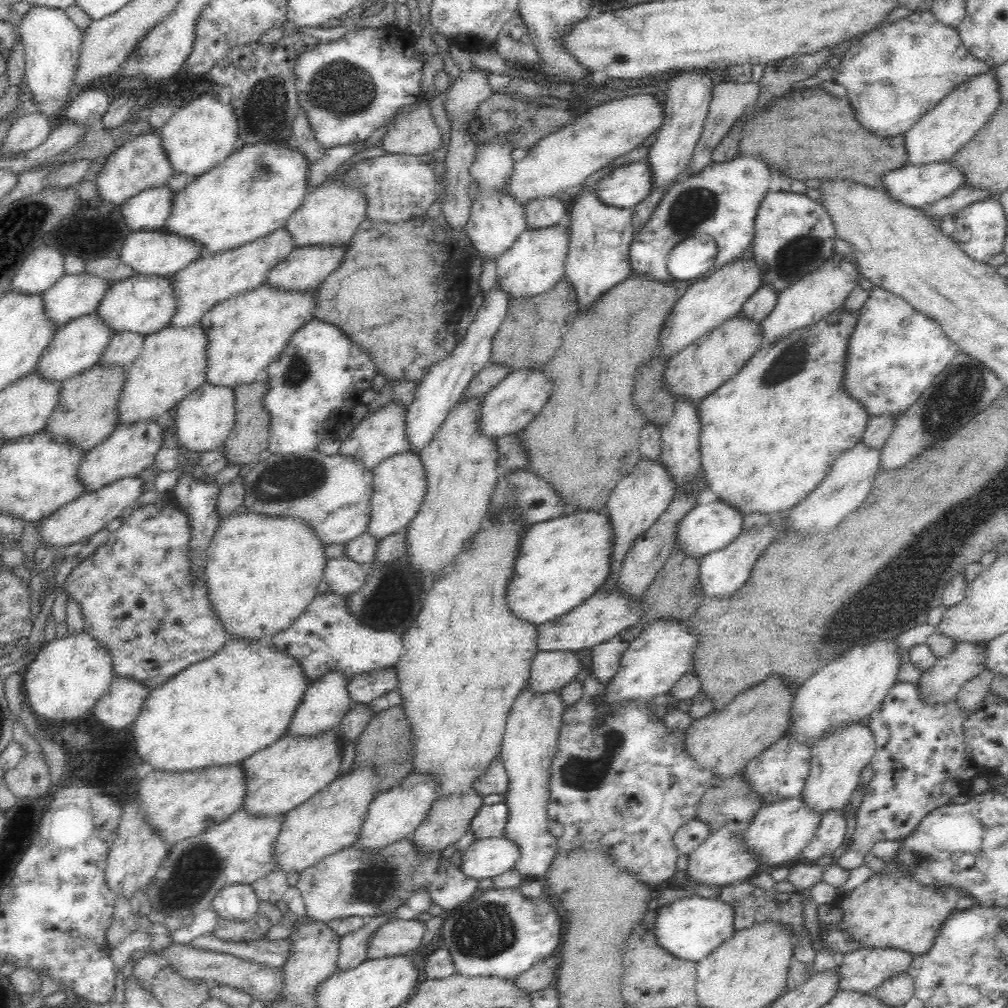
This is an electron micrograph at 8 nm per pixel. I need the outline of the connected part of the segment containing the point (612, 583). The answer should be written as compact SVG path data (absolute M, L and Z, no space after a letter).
M640 458L632 472L616 483L605 504L605 511L611 517L615 537L614 550L611 552L611 572L607 576L606 582L602 583L596 592L604 593L605 590L617 586L617 578L626 553L632 548L636 537L644 534L668 508L675 495L674 492L676 492L675 480L672 479L671 473L667 472L666 466L660 460L650 461Z

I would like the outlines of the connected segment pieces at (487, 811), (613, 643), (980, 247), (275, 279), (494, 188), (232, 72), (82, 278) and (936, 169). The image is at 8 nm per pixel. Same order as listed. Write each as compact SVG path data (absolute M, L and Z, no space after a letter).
M503 801L492 805L482 805L472 818L468 830L476 839L504 837L504 826L508 820L508 807Z
M626 630L610 641L591 648L591 673L602 685L606 685L618 673L622 654L627 650L632 638L634 638L634 632Z
M989 198L962 208L959 212L941 219L941 231L955 241L970 258L981 263L990 262L992 256L1003 251L1006 234L1006 219L998 198Z
M304 245L294 248L267 274L263 284L286 290L315 290L342 263L346 245Z
M498 138L497 141L482 142L476 146L476 162L471 165L469 173L477 183L476 202L471 205L471 213L465 226L468 239L472 241L478 256L484 262L490 259L496 260L503 252L506 252L521 232L527 228L525 219L525 207L522 207L511 194L507 193L507 181L511 178L514 162L511 158L510 142L507 138Z
M301 32L286 34L272 44L260 39L234 49L211 68L212 80L230 90L228 102L235 109L236 120L239 121L236 150L260 142L284 146L292 141L292 120L301 108L293 66L303 52L317 44L316 39Z
M90 273L64 275L42 293L46 315L58 328L76 317L94 312L107 287L102 277Z
M944 161L940 164L905 165L903 168L892 170L883 176L882 187L892 201L903 202L916 210L950 196L957 188L962 187L963 182L963 173L951 162Z

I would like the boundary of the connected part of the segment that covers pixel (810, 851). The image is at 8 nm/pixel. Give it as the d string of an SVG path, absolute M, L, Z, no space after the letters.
M843 808L839 811L828 811L821 816L818 830L814 833L808 846L804 848L803 860L814 862L826 854L832 854L844 840L846 818Z

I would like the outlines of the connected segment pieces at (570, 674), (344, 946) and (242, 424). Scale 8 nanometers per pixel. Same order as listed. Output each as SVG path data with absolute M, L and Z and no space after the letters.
M538 652L532 659L527 687L536 693L560 690L582 669L575 652Z
M375 915L367 924L340 938L337 967L340 971L347 971L362 964L367 958L369 940L377 928L386 921L396 918L395 915Z
M264 377L253 381L252 384L238 384L235 392L235 420L231 434L222 446L226 464L246 466L259 460L260 453L267 450L270 435L271 418L263 408L263 396L267 394L268 380Z

